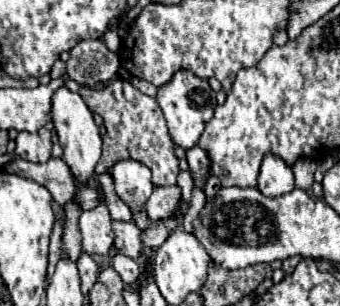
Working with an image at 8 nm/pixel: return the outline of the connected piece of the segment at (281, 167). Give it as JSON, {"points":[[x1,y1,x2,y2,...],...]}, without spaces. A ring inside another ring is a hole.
{"points":[[266,155,258,175,258,189,266,197,280,197,294,189,292,169,276,155]]}

